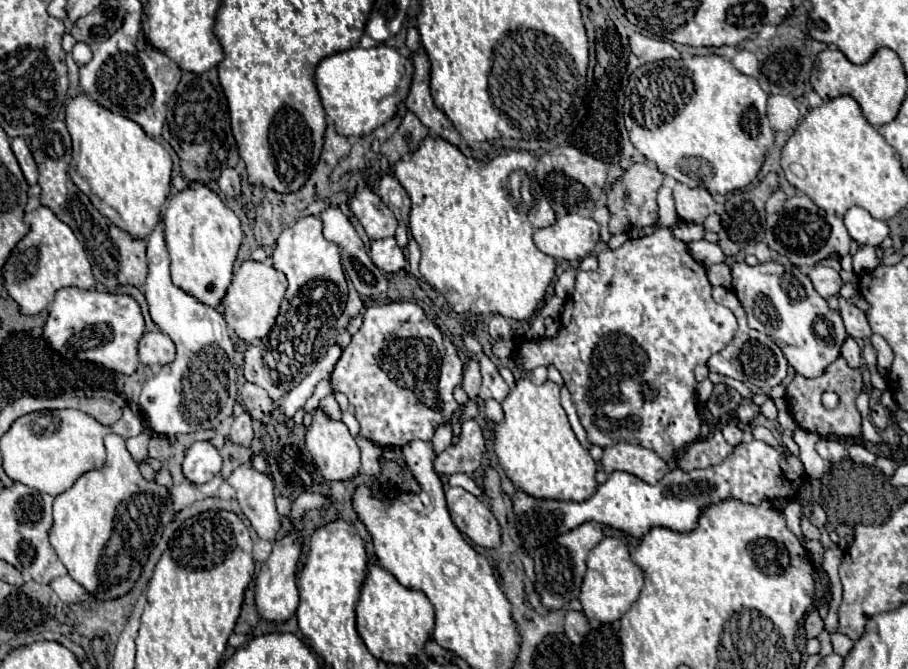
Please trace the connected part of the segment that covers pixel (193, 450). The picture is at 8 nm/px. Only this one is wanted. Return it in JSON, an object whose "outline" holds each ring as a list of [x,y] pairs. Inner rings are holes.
{"outline":[[[194,442],[184,456],[182,472],[194,484],[206,484],[220,474],[222,458],[210,442]]]}

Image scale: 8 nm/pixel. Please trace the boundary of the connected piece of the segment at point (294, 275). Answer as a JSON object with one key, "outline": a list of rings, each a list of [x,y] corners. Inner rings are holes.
{"outline":[[[306,216],[280,234],[272,264],[286,274],[288,288],[276,324],[258,344],[250,344],[244,352],[244,378],[262,386],[272,400],[278,400],[296,388],[302,378],[310,374],[310,366],[320,358],[324,334],[328,334],[332,322],[344,312],[348,286],[336,244],[322,236],[318,216]]]}

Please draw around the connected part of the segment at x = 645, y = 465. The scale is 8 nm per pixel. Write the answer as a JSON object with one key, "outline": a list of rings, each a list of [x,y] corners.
{"outline":[[[628,442],[606,446],[602,454],[602,466],[606,474],[614,470],[622,470],[638,476],[648,484],[660,482],[660,478],[664,478],[664,474],[668,472],[668,464],[654,450],[632,446]]]}

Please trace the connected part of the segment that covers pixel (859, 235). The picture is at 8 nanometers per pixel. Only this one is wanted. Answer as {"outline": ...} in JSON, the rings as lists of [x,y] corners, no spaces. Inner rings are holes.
{"outline":[[[850,208],[844,214],[844,224],[848,234],[858,242],[866,246],[880,246],[882,240],[888,236],[888,224],[882,220],[872,218],[864,208]]]}

